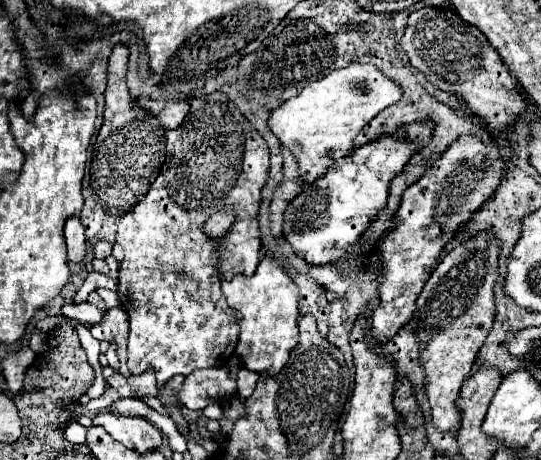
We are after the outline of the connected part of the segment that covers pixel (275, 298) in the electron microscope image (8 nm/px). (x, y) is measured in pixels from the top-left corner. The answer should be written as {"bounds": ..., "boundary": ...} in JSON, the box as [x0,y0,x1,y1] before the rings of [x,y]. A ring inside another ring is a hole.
{"bounds":[221,255,298,375],"boundary":[[[268,255],[258,263],[258,269],[252,277],[236,275],[228,282],[221,278],[221,283],[228,305],[242,315],[240,341],[236,345],[236,353],[240,355],[244,367],[256,373],[278,375],[286,365],[290,351],[298,343],[298,285]]]}

